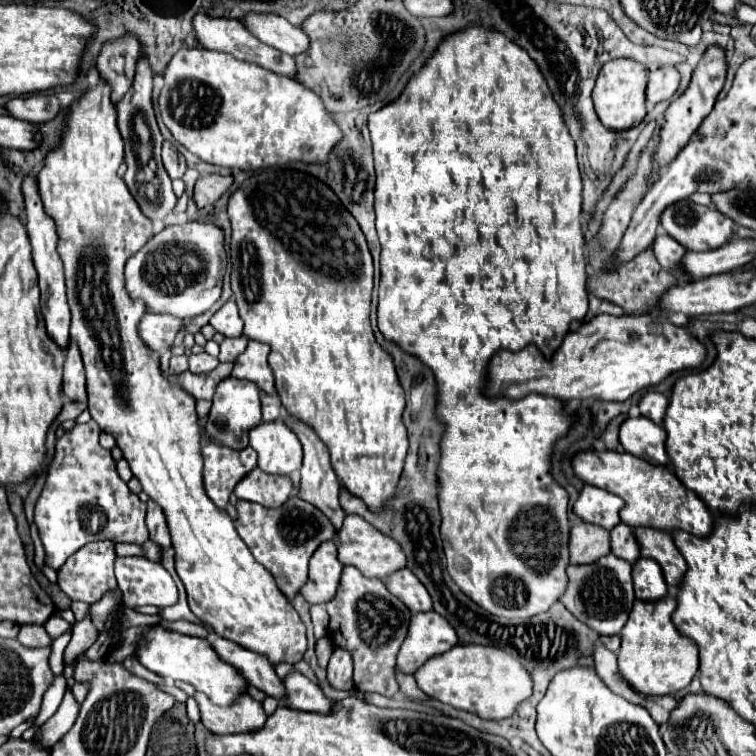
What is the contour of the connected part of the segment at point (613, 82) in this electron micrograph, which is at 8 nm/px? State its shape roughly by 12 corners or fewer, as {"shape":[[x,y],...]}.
{"shape":[[634,59],[604,65],[594,107],[624,131],[646,117],[648,69]]}

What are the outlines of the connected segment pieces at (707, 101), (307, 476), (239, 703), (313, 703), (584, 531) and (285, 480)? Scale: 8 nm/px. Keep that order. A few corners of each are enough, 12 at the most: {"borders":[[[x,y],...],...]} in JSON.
{"borders":[[[710,45],[688,89],[666,109],[650,185],[686,147],[726,81],[728,55]],[[294,415],[284,423],[304,447],[300,497],[340,531],[346,513],[328,447]],[[196,691],[202,723],[212,733],[246,733],[266,723],[248,693],[228,707]],[[300,671],[282,679],[284,705],[310,713],[328,713],[334,705]],[[590,523],[570,529],[570,565],[610,553],[610,533]],[[258,467],[234,489],[238,499],[280,507],[292,481]]]}

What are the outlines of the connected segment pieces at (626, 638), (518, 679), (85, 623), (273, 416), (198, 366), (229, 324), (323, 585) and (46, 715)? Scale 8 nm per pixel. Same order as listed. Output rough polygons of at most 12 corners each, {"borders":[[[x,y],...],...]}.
{"borders":[[[676,599],[636,601],[618,669],[640,693],[672,695],[698,647],[672,625]],[[460,643],[414,677],[426,695],[488,721],[534,693],[522,661]],[[90,617],[74,624],[64,663],[70,665],[96,641]],[[262,393],[262,419],[282,417],[278,395]],[[208,353],[190,355],[192,373],[208,373],[220,361]],[[228,299],[210,319],[226,335],[242,335],[242,319],[234,299]],[[334,541],[310,559],[300,589],[310,605],[328,603],[338,589],[342,563]],[[55,676],[43,695],[34,725],[41,727],[58,709],[67,680]]]}

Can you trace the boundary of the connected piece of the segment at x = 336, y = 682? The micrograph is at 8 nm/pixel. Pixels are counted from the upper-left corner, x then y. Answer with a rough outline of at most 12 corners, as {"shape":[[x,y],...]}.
{"shape":[[336,647],[328,663],[328,683],[354,689],[352,655]]}

